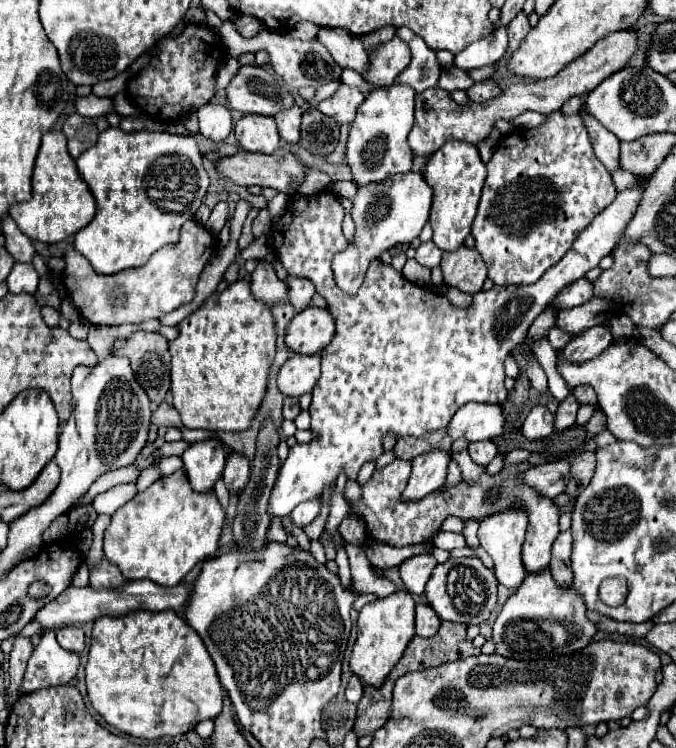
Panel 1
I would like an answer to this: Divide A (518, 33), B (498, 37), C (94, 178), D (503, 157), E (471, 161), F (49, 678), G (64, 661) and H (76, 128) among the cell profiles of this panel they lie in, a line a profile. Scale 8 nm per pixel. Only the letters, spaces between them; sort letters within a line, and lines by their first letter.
A
B
C
D
E
F G
H

